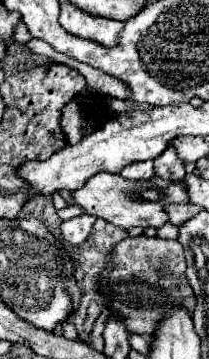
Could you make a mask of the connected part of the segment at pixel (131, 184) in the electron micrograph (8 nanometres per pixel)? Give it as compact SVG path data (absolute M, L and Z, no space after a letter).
M96 173L92 175L84 187L76 189L72 193L72 203L82 207L84 213L102 217L104 221L120 227L120 229L130 229L130 227L162 227L168 217L162 213L162 205L168 205L170 201L182 203L188 201L184 183L168 183L158 177L152 177L148 181L128 181L120 175L114 173Z

